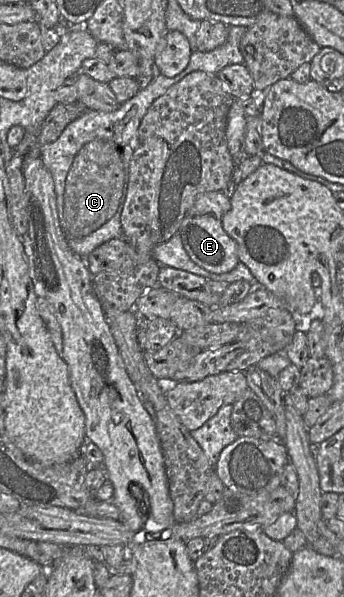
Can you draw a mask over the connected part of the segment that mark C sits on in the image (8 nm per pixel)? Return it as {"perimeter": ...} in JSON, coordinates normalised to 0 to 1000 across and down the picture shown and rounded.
{"perimeter":[[[666,44],[663,62],[648,75],[605,87],[561,84],[544,112],[523,124],[509,129],[483,129],[462,122],[442,137],[407,149],[398,157],[337,184],[253,184],[195,208],[163,236],[116,246],[125,276],[148,290],[157,303],[166,352],[183,394],[224,427],[247,432],[294,409],[355,395],[349,363],[372,318],[378,268],[398,246],[407,208],[442,173],[561,119],[593,119],[628,126],[666,109],[706,107],[709,97],[698,85],[698,69],[715,50],[718,45],[709,44]]]}

